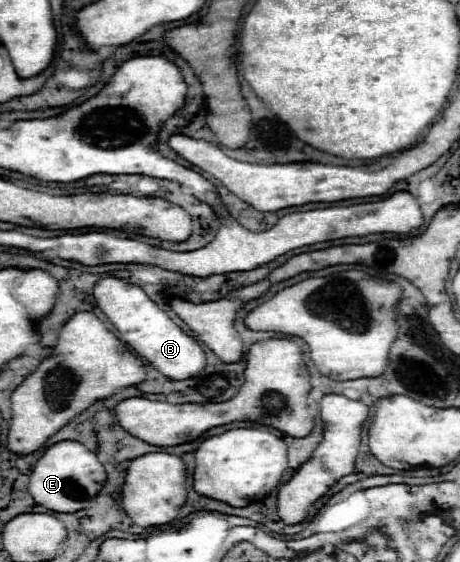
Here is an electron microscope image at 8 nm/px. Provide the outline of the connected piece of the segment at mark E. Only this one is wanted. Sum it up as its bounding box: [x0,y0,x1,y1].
[29,441,107,513]

